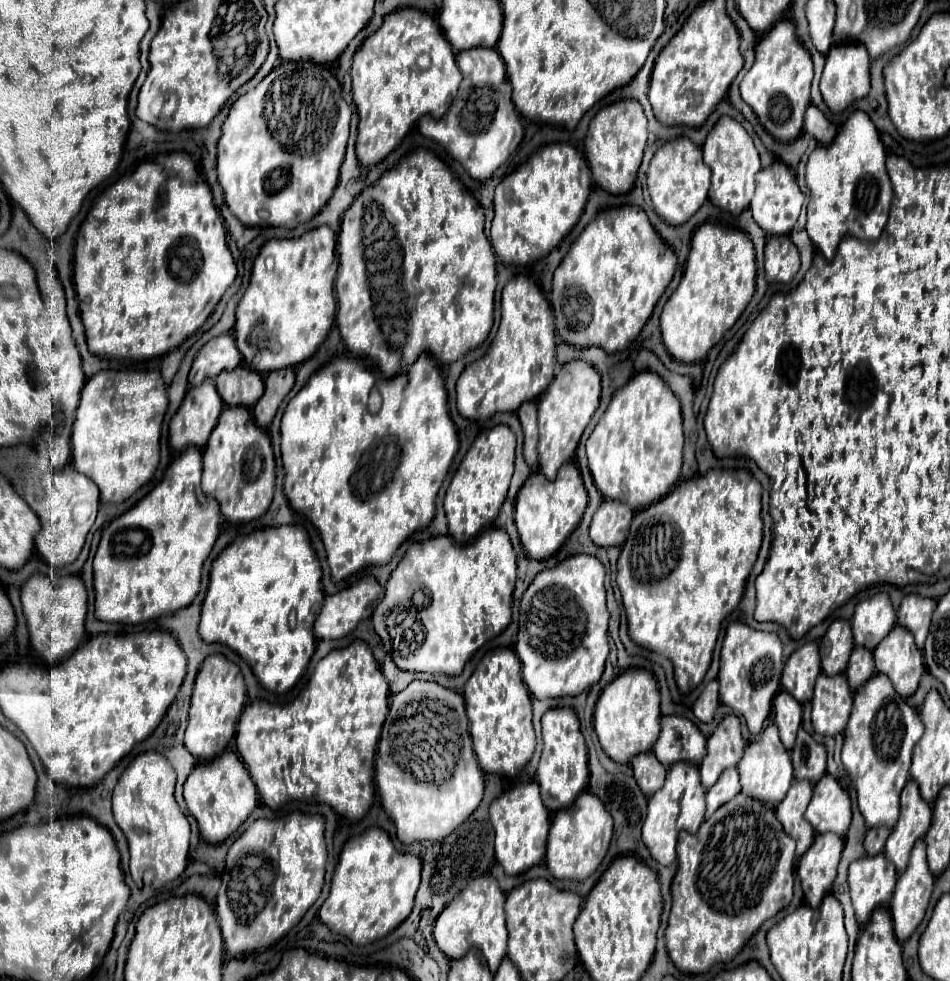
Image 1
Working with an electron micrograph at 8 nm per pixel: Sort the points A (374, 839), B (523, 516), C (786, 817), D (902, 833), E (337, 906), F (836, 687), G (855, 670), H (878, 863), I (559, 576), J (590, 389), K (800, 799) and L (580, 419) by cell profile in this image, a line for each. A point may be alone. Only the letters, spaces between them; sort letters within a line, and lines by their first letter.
A E
B
C K
D
F
G
H
I
J L

